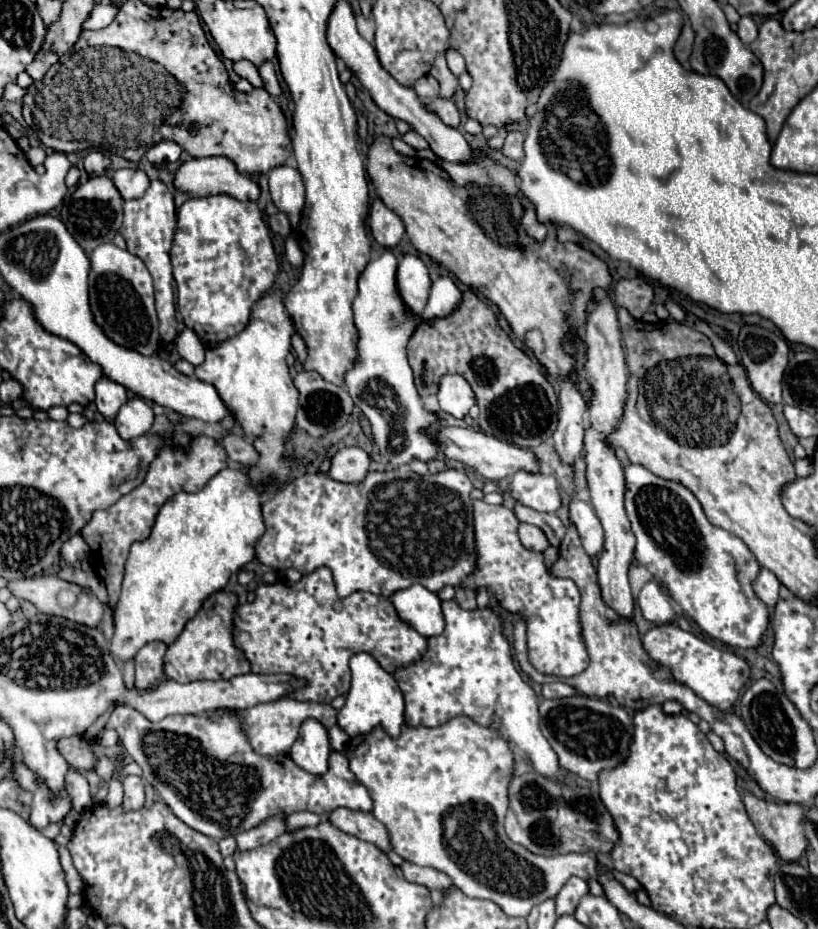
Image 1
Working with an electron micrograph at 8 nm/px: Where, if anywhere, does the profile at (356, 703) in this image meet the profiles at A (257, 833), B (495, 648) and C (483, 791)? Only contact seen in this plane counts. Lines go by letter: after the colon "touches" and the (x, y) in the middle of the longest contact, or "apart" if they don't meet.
A: apart
B: touches (402, 697)
C: touches (383, 730)

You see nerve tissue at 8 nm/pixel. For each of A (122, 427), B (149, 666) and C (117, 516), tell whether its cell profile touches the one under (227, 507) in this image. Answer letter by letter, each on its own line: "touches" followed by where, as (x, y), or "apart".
A: apart
B: touches (147, 643)
C: touches (154, 524)

